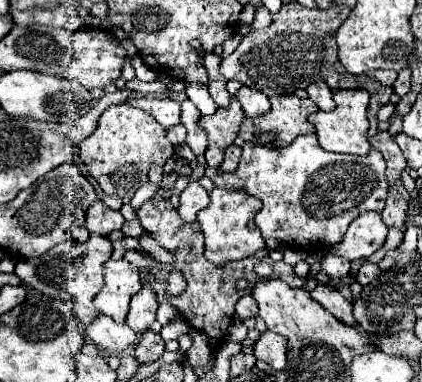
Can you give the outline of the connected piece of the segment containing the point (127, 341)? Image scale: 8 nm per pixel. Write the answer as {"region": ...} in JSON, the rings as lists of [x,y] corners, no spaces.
{"region":[[[99,315],[89,327],[87,327],[87,337],[101,347],[103,351],[107,351],[109,355],[121,357],[125,353],[129,353],[135,343],[137,343],[137,335],[135,331],[127,329],[127,325],[119,325],[115,323],[111,317],[107,315]]]}

